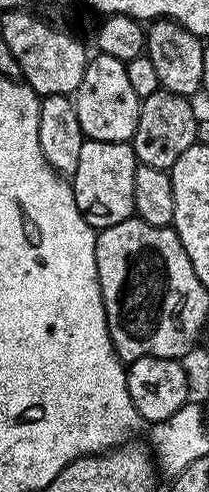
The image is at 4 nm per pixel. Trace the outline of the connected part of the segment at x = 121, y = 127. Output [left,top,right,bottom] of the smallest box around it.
[74,55,142,142]

